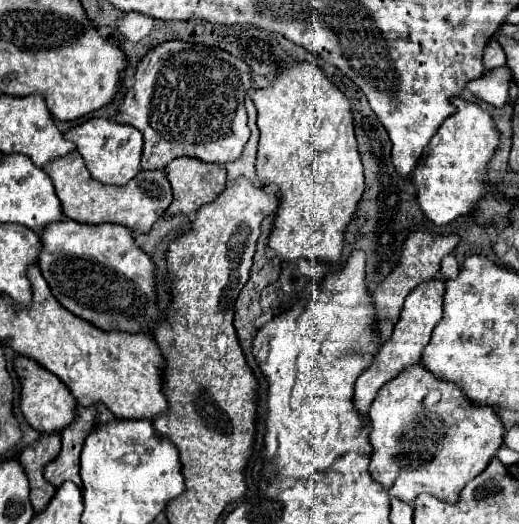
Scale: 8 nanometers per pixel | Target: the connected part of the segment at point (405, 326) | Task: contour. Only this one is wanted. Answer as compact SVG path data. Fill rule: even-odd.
M432 279L428 283L418 285L404 301L402 313L398 323L394 325L394 333L392 337L380 347L380 351L376 353L372 365L358 377L356 381L356 395L354 395L354 407L358 409L358 413L368 419L368 411L370 405L374 403L374 397L378 395L378 391L382 389L382 385L386 385L388 381L392 381L398 373L402 373L406 367L410 365L418 365L424 347L430 341L430 335L434 331L434 327L438 325L438 321L442 319L442 297L444 297L444 283L440 279Z

